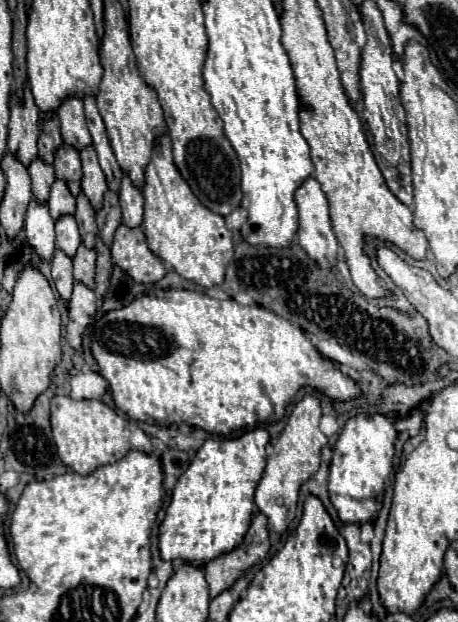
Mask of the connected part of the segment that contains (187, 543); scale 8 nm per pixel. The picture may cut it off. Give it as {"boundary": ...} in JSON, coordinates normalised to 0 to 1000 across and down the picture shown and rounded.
{"boundary":[[[559,688],[533,695],[520,704],[450,707],[441,714],[410,756],[389,768],[376,788],[376,807],[362,820],[362,833],[349,842],[349,894],[358,900],[410,900],[441,910],[454,897],[472,897],[472,891],[489,891],[489,884],[507,884],[507,878],[528,871],[555,826],[555,788],[576,762],[585,711],[585,691]]]}

